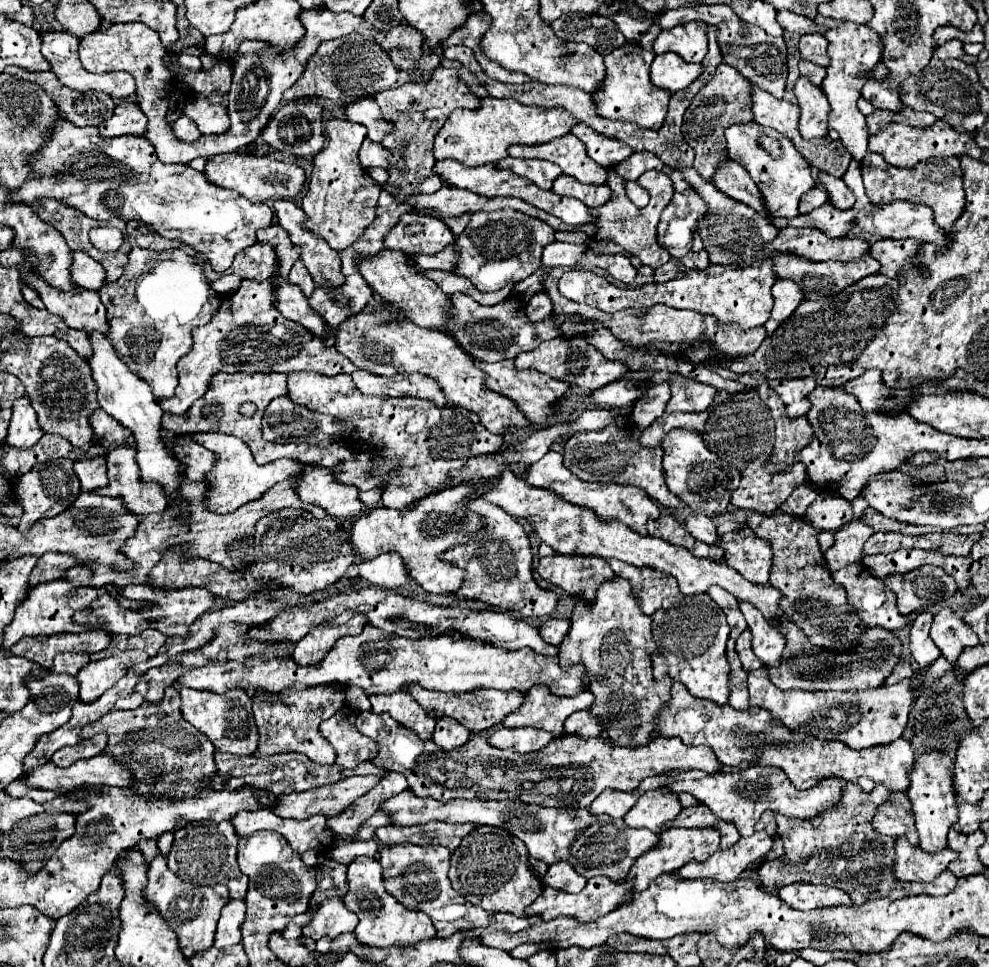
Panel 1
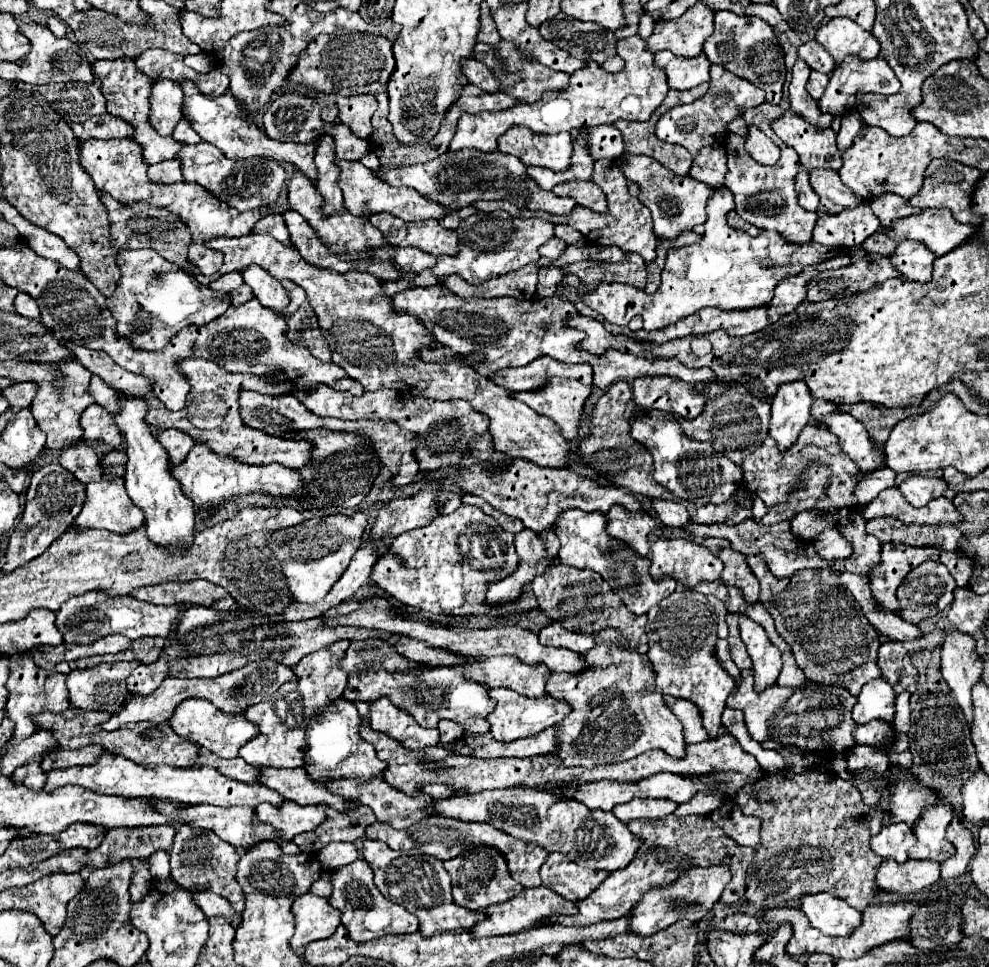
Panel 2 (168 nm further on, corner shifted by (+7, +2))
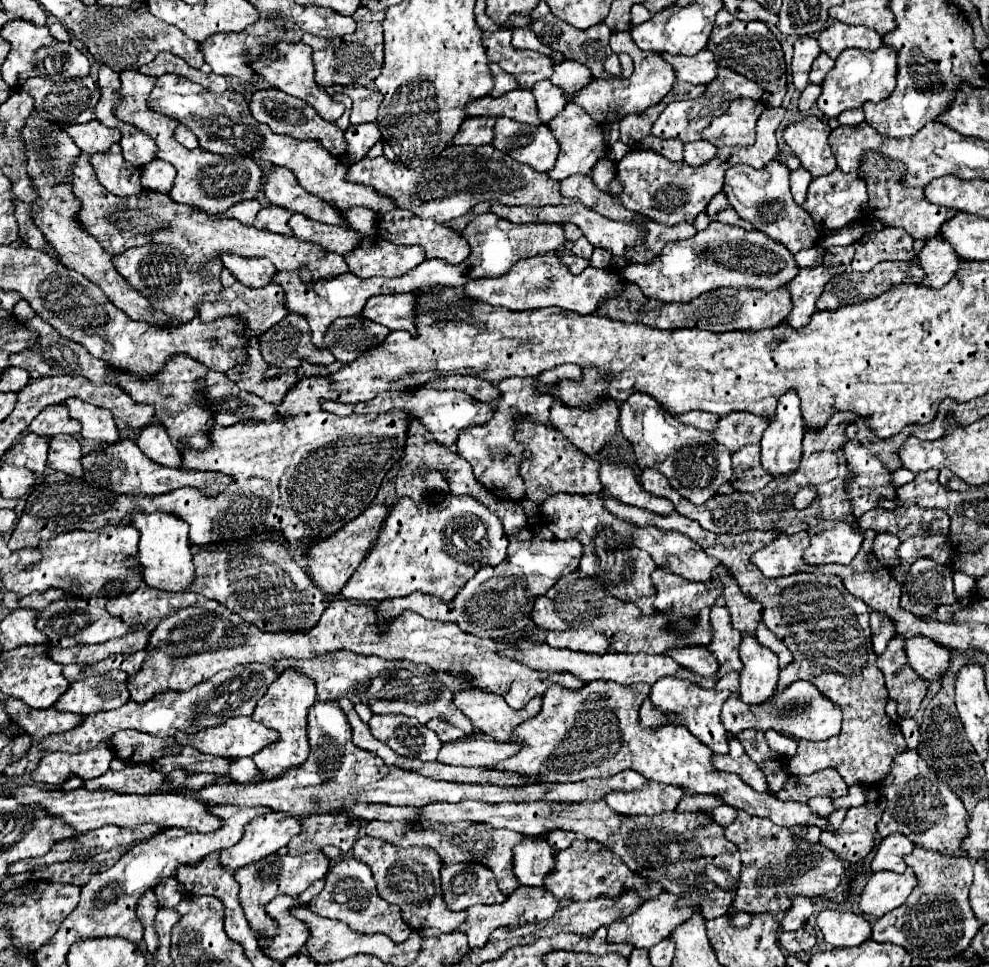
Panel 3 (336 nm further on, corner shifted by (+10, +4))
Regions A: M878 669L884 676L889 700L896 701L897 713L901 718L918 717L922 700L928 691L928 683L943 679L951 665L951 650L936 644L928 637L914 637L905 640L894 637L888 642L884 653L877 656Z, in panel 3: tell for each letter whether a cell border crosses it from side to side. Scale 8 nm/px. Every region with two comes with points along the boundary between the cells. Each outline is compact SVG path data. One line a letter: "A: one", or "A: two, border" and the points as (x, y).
A: two, border (905, 640), (904, 652), (907, 662), (927, 684)

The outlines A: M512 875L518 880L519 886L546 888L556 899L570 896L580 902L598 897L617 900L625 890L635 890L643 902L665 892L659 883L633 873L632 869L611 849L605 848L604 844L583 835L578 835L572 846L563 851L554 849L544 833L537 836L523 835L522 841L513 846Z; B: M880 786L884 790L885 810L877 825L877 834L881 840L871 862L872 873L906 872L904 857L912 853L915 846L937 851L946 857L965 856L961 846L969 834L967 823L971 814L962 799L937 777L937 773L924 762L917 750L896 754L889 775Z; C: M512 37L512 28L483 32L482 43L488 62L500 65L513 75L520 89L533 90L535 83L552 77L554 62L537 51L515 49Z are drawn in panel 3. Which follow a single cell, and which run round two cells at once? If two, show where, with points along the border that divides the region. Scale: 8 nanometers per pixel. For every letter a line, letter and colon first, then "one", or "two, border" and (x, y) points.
A: two, border (557, 851), (554, 858), (555, 865), (543, 879), (545, 887)
B: two, border (881, 839), (893, 832), (899, 832), (915, 845)
C: one

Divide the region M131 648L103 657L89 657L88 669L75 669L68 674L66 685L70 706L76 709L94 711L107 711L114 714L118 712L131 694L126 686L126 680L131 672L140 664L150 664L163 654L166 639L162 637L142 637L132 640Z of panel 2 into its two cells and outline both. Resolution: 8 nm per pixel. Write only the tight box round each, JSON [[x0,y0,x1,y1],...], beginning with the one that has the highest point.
[[87,637,166,667],[66,661,140,712]]

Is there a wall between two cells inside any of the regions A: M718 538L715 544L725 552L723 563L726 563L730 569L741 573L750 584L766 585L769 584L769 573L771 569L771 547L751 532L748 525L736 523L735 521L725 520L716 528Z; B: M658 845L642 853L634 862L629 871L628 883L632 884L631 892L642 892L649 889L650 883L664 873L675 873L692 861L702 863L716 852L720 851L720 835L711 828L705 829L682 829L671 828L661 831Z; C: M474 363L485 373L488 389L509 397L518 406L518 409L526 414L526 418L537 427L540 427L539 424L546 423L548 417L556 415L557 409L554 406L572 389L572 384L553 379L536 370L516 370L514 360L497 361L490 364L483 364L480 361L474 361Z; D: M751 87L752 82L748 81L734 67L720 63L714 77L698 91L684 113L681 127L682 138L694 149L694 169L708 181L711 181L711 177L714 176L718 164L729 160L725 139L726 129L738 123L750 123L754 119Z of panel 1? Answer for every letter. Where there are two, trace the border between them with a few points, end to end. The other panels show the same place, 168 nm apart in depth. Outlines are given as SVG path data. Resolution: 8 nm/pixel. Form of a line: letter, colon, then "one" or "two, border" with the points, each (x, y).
A: one
B: one
C: one
D: one

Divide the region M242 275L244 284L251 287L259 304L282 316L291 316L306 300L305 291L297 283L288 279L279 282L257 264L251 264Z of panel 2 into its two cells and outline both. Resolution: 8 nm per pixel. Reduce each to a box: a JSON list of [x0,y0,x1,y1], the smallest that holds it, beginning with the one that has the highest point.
[[242,264,290,314],[280,279,306,317]]

